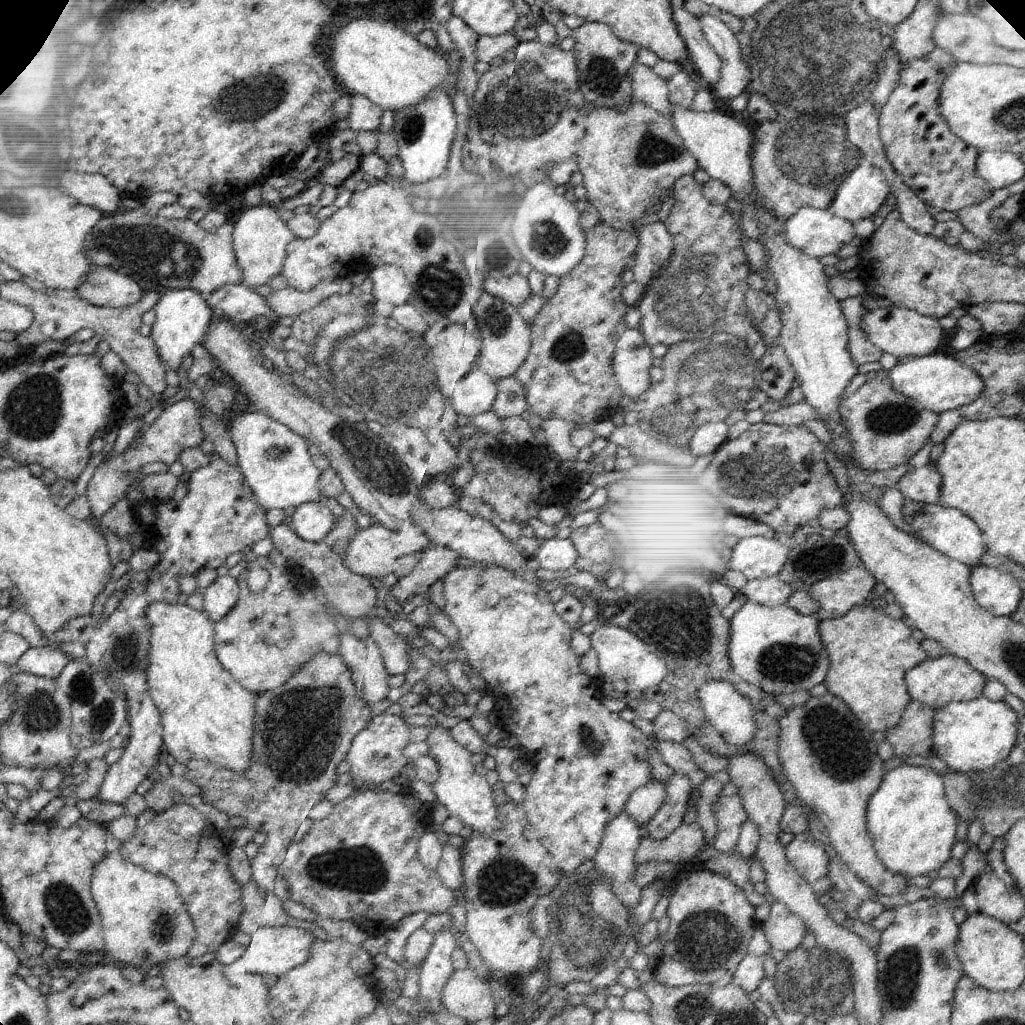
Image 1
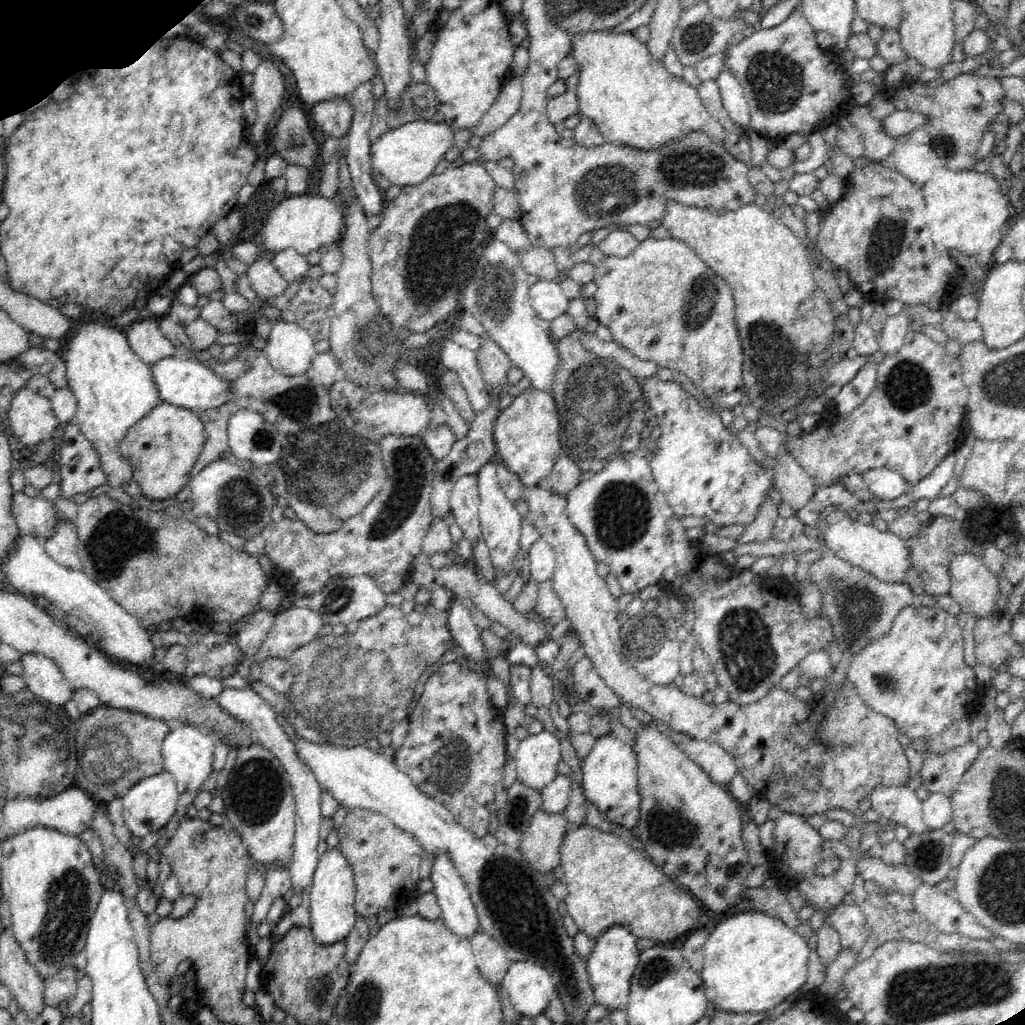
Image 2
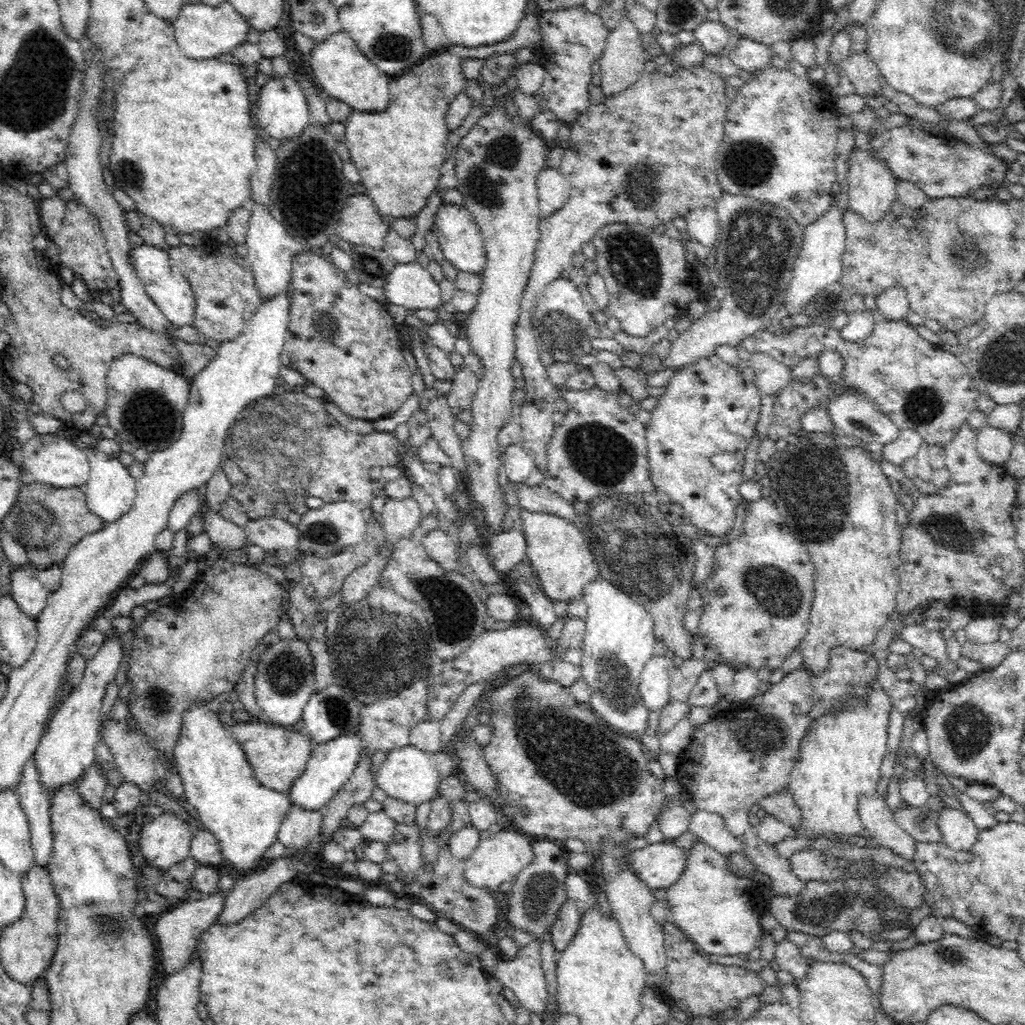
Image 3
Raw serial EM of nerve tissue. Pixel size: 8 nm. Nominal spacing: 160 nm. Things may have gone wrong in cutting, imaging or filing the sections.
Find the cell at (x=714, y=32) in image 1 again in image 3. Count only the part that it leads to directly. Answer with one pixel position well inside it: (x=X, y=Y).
(x=28, y=591)

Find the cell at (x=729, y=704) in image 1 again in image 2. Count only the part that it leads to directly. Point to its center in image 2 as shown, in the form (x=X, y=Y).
(x=719, y=765)

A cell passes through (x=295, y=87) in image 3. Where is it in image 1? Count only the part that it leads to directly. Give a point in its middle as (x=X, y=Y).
(x=995, y=592)

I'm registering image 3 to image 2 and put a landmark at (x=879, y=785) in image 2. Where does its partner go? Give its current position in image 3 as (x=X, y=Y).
(x=680, y=87)

